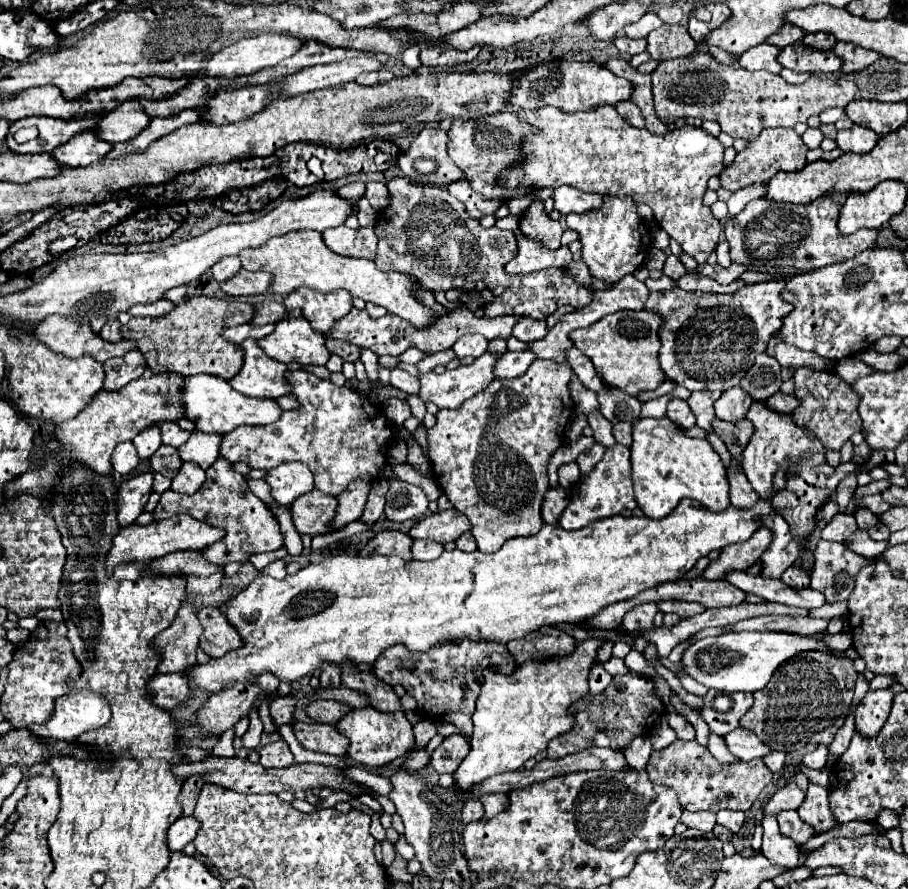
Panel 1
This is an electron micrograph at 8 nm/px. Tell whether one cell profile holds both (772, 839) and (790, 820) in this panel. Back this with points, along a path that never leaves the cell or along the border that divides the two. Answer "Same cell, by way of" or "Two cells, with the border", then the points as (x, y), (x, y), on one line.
Two cells, with the border (776, 816), (779, 831), (784, 836), (789, 837), (789, 839), (792, 839), (793, 841), (795, 841), (795, 843), (797, 843), (797, 845), (800, 846)

